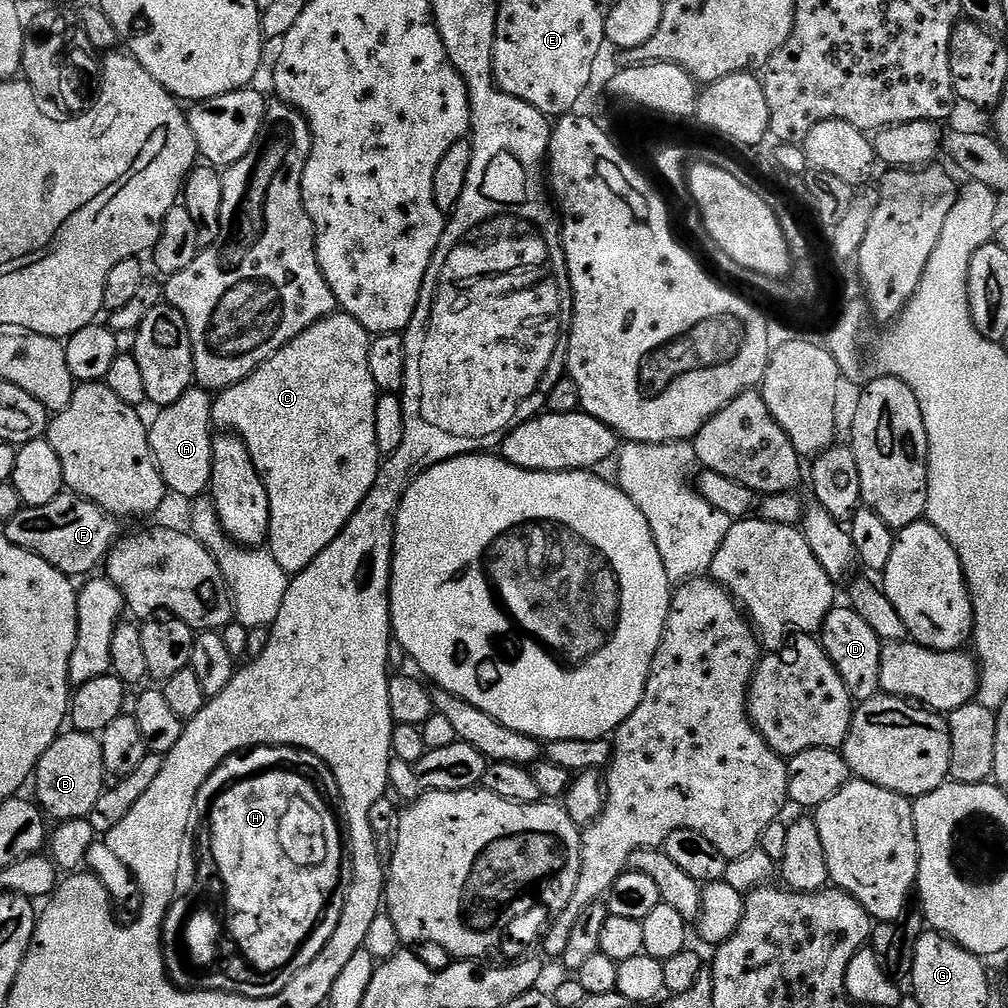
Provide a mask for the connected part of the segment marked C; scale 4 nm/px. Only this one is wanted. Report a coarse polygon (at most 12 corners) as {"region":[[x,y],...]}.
{"region":[[342,310],[212,401],[301,572],[382,463],[372,340]]}

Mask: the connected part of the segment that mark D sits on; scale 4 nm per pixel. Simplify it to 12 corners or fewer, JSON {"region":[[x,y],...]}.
{"region":[[851,606],[818,639],[857,705],[881,695],[882,642]]}

